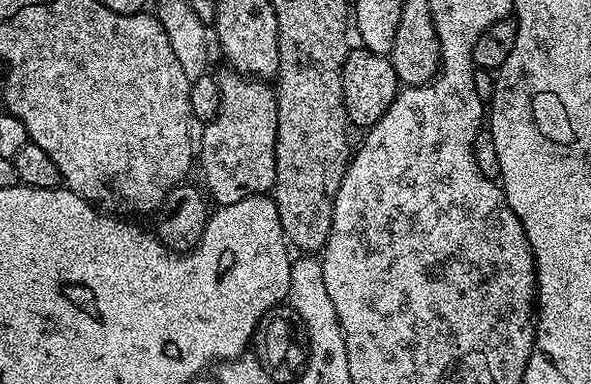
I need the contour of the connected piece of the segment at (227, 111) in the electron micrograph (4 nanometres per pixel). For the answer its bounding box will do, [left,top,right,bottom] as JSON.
[198,71,278,206]

